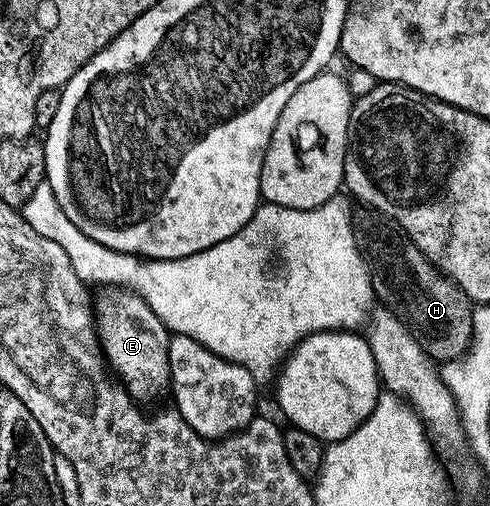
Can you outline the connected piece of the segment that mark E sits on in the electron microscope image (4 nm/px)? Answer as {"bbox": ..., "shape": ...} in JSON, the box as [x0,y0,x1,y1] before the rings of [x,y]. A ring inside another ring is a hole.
{"bbox":[94,285,170,401],"shape":[[[115,285],[105,286],[101,291],[104,292],[100,296],[97,294],[94,299],[94,323],[102,340],[102,351],[109,368],[118,376],[128,394],[137,401],[152,399],[159,391],[167,392],[170,387],[168,328],[156,316],[154,309],[150,309],[146,300],[135,291]]]}

